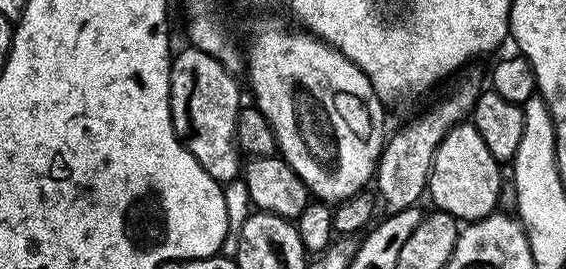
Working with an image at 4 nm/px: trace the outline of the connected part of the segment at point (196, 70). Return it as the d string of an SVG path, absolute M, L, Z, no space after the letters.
M186 46L182 53L175 55L170 62L170 117L174 123L174 133L182 145L200 162L200 166L213 180L225 186L240 176L240 149L236 143L238 135L238 113L243 107L242 92L234 81L234 76L227 65L204 50Z

